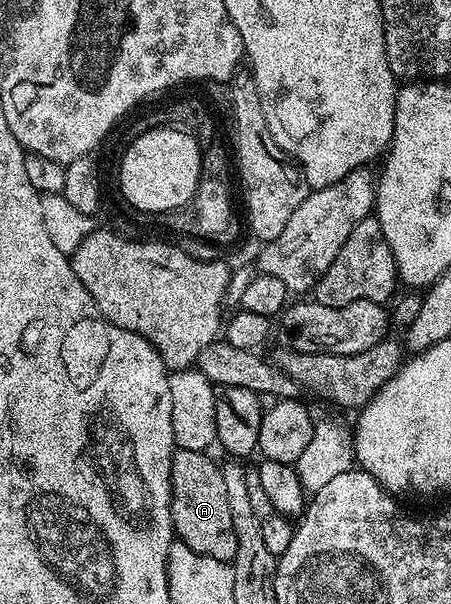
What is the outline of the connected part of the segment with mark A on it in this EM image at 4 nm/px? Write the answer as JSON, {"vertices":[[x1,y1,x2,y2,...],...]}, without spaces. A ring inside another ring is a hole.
{"vertices":[[175,450,172,459,172,521,174,522,175,536,188,549,201,555,216,557,216,561,233,564,236,557,236,529,232,529,232,508,228,505,228,489,224,486,224,473,221,466,210,460,211,456,204,451]]}

